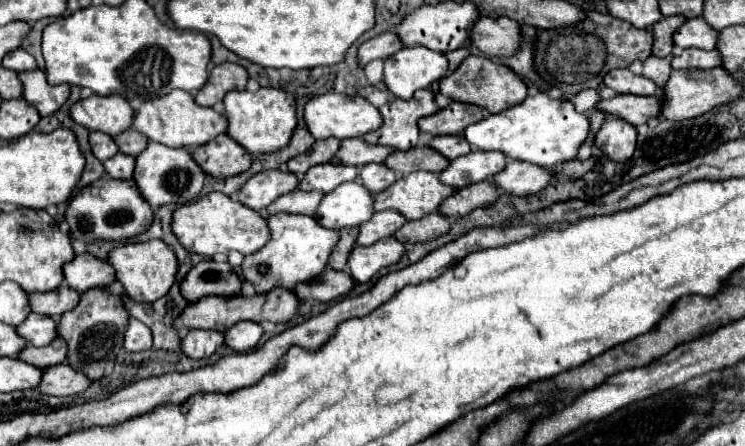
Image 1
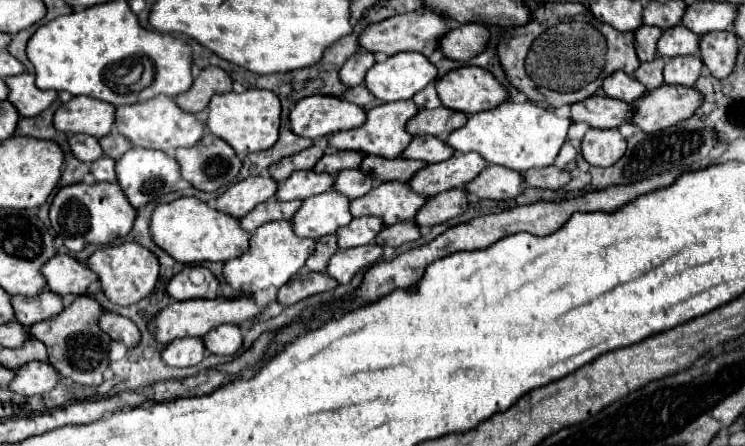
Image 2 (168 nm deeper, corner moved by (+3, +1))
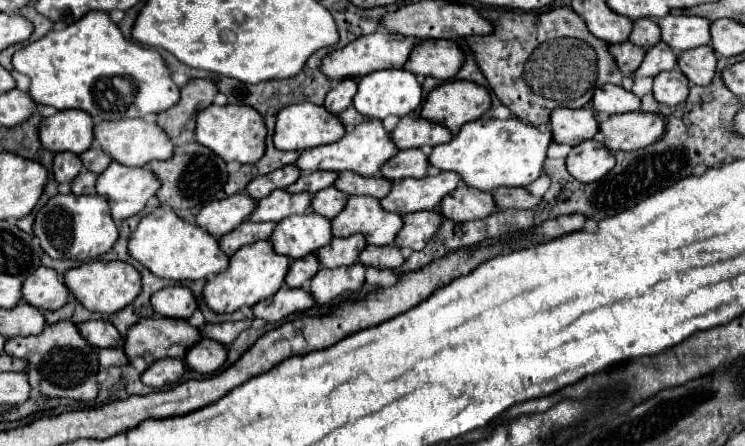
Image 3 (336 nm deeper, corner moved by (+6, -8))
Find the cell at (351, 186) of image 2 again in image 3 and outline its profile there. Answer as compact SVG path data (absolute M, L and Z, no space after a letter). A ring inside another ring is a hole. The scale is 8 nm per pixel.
M329 186L311 198L311 208L313 208L313 212L333 220L333 216L337 216L341 212L345 202L347 202L347 196L341 196L341 192L337 192L337 188Z

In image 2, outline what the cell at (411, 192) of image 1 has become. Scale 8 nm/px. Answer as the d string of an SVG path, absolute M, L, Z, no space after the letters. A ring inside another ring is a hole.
M386 181L376 183L376 187L364 197L352 199L352 215L376 215L384 219L384 225L392 225L396 221L410 221L424 207L428 195L420 195L412 191L410 183L404 181Z

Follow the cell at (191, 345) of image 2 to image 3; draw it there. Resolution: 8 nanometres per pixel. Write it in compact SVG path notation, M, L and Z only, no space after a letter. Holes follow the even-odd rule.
M161 358L153 362L143 374L141 382L153 388L165 388L165 384L175 384L185 372L185 362L179 358Z

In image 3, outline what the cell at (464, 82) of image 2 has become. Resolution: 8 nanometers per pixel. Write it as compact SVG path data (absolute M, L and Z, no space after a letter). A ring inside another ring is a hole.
M451 80L429 92L421 106L421 118L437 124L445 122L445 128L449 128L451 134L457 134L463 124L479 120L489 108L491 98L483 86L465 80Z

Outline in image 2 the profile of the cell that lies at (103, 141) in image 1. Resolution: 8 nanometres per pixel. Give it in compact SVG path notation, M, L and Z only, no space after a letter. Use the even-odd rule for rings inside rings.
M72 135L70 147L72 147L72 153L84 163L94 163L104 155L98 139L92 135Z

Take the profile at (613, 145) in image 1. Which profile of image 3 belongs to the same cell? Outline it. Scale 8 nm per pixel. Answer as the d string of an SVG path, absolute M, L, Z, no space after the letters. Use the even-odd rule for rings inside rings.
M599 138L585 140L571 148L567 156L567 170L579 182L595 182L615 164L615 156L603 148Z

